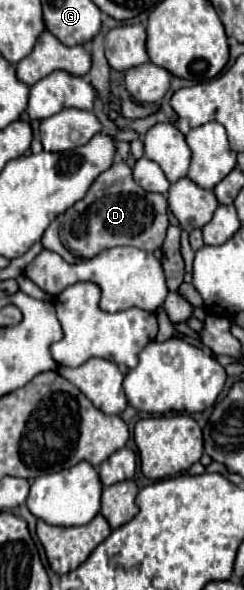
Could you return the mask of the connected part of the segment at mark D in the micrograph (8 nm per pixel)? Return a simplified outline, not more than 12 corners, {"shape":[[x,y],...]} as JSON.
{"shape":[[123,160],[61,220],[77,258],[131,244],[155,252],[169,220]]}

